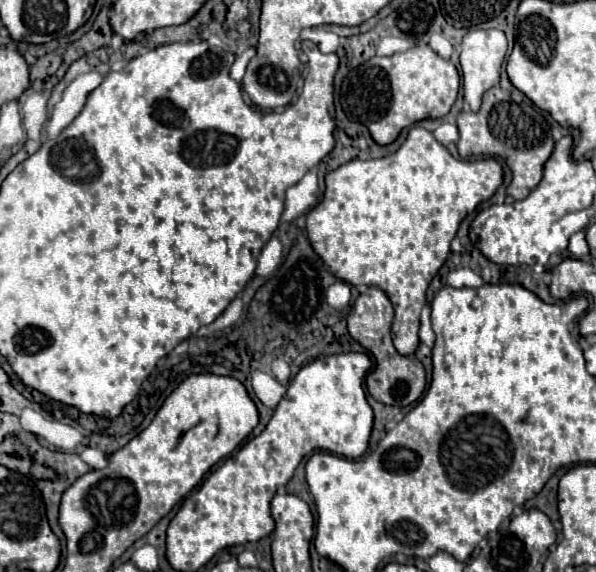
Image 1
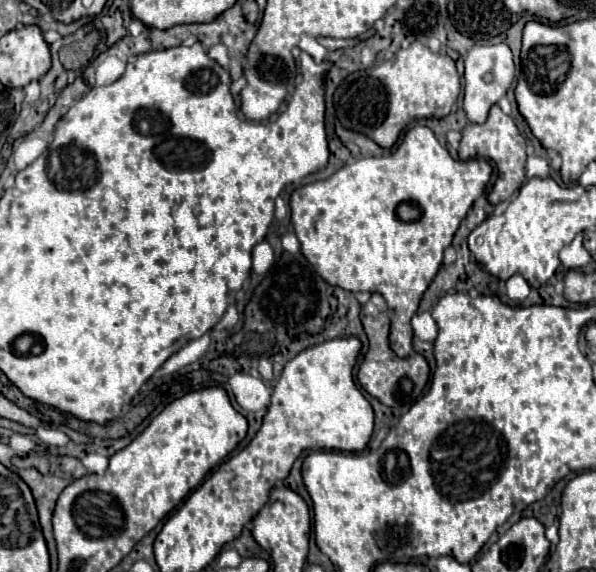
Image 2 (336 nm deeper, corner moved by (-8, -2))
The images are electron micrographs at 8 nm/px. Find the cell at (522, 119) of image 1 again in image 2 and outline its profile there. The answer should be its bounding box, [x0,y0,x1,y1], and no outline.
[458,105,526,205]

